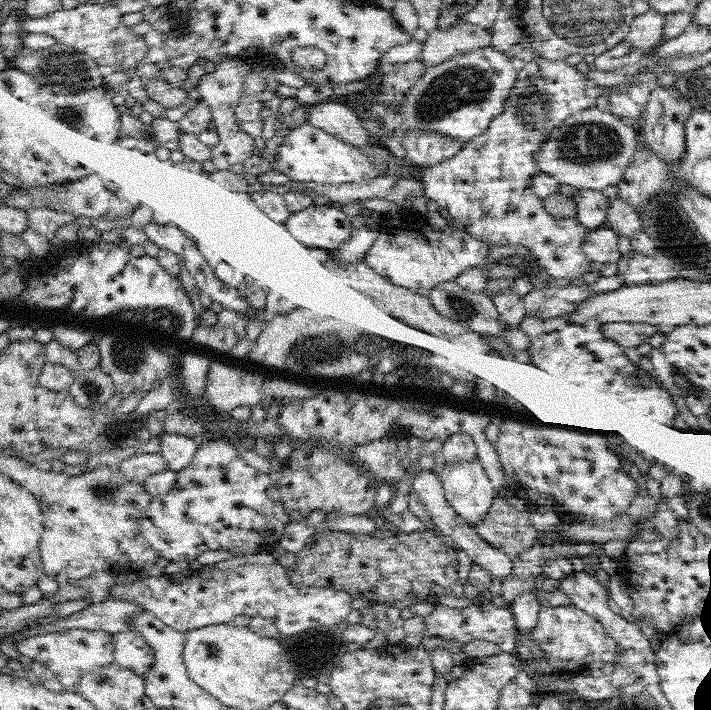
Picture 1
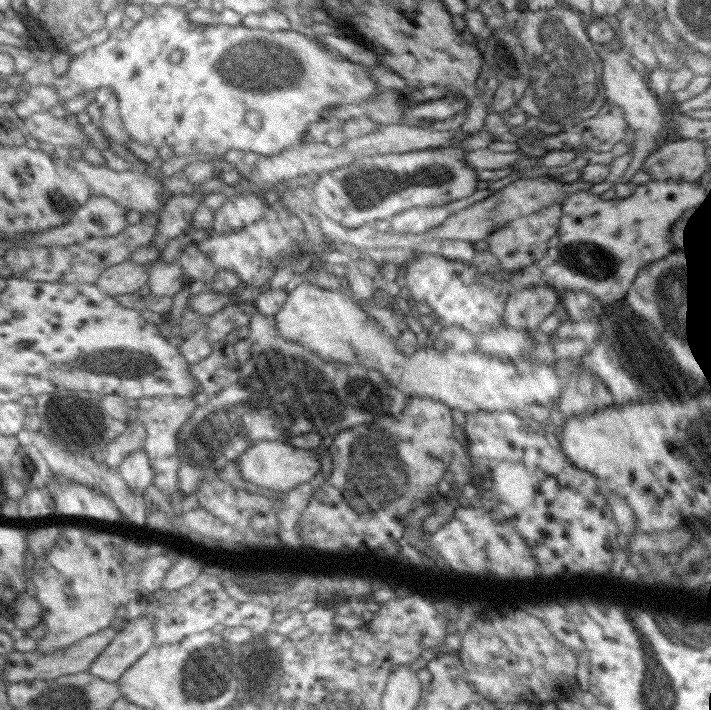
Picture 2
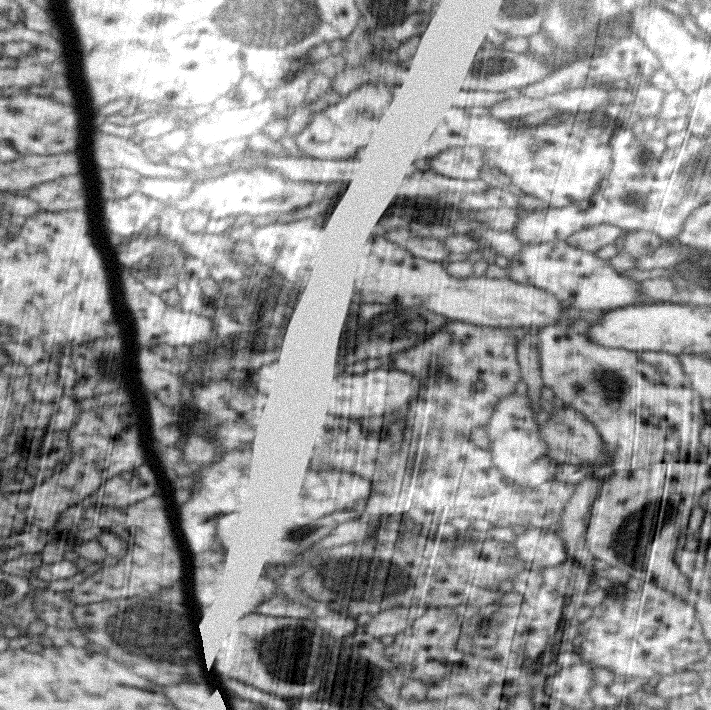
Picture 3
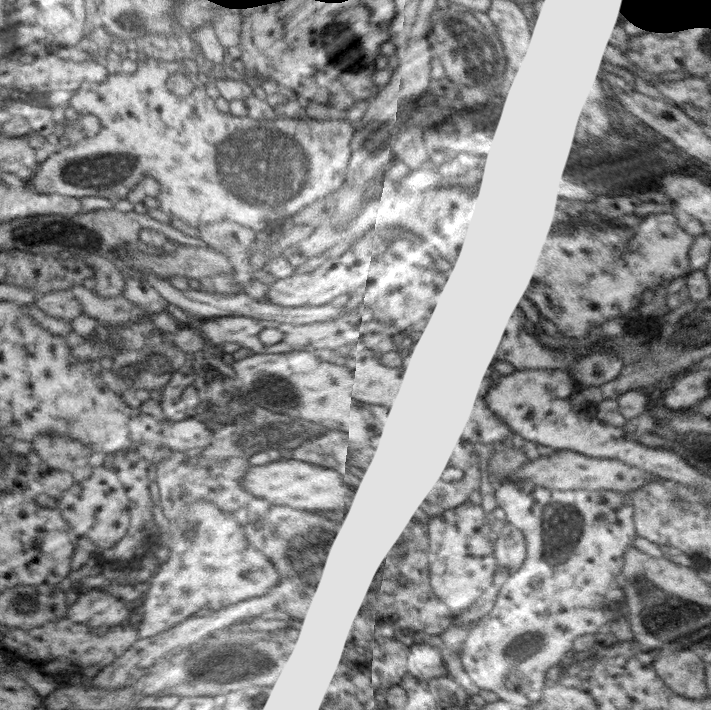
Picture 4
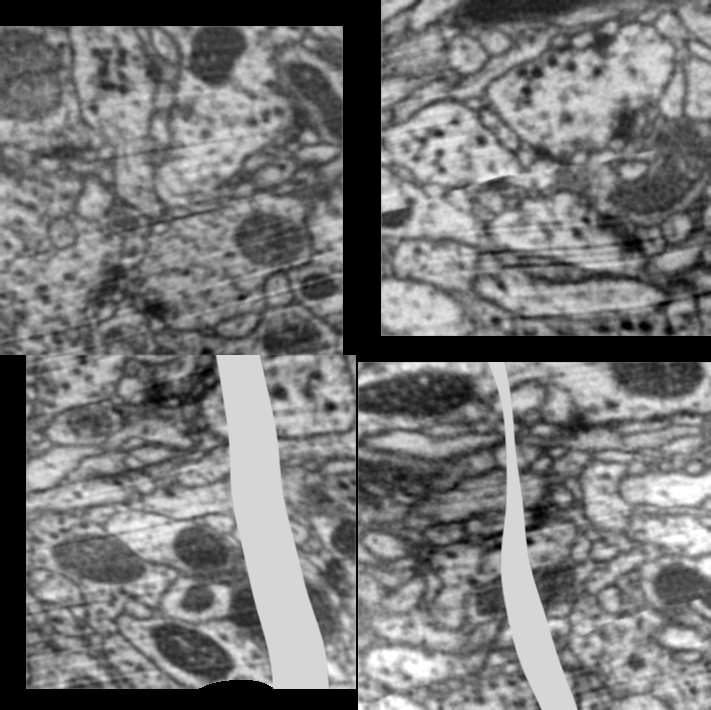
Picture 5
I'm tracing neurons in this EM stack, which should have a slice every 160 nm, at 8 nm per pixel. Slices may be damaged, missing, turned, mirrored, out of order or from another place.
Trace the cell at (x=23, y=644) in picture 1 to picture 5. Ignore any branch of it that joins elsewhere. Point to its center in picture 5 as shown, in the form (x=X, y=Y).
(x=109, y=572)

